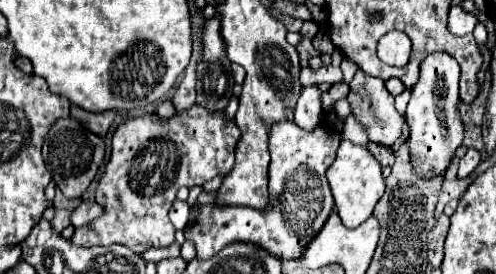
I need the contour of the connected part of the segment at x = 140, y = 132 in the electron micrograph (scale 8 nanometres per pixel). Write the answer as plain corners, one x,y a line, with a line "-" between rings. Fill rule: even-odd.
193,105
191,109
177,113
169,119
159,119
155,113
147,113
121,123
113,133
113,153
105,167
103,177
97,185
97,203
105,207
105,215
75,229
71,243
91,247
91,245
125,245
137,255
143,255
151,247
167,247
175,241
175,227
169,221
169,209
175,201
177,189
181,185
201,187
209,179
221,175
227,177
235,163
235,147
239,141
239,129
233,119
227,119
225,111
203,111
203,107

